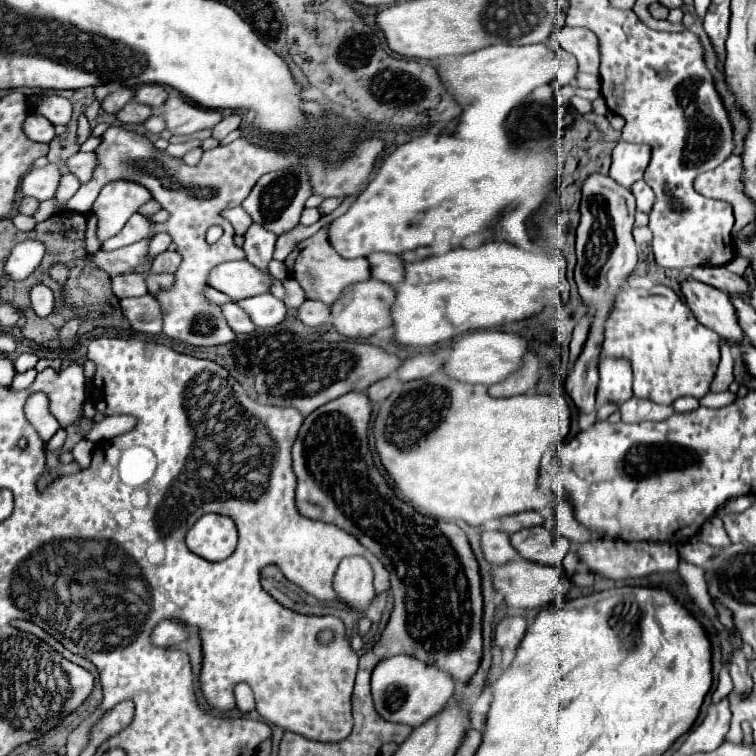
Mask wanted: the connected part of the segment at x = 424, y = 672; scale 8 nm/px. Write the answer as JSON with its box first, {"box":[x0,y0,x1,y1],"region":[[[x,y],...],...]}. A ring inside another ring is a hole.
{"box":[372,655,454,727],"region":[[[394,655],[390,659],[384,659],[372,673],[374,707],[386,721],[418,727],[438,711],[442,711],[452,695],[454,679],[446,671],[438,669],[436,665],[426,665],[424,661],[410,655]]]}

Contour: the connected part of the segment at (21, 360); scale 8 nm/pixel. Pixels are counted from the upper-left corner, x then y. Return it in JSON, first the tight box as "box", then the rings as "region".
{"box":[14,353,38,373],"region":[[[24,353],[14,361],[14,367],[16,367],[16,373],[24,373],[24,371],[28,371],[28,369],[34,369],[36,363],[38,363],[38,357],[36,357],[36,355]]]}

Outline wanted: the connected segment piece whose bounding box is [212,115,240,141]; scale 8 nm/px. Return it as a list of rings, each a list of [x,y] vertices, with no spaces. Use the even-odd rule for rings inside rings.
[[[228,115],[228,117],[224,117],[224,119],[212,129],[212,137],[220,141],[220,139],[224,139],[230,131],[238,129],[238,125],[240,125],[240,115]]]

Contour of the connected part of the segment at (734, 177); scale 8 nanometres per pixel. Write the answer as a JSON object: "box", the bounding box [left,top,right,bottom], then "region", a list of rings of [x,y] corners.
{"box":[694,155,754,233],"region":[[[730,155],[720,167],[714,169],[714,173],[698,175],[694,185],[696,185],[696,191],[700,195],[714,197],[714,199],[724,199],[734,207],[734,215],[736,215],[734,233],[754,219],[752,201],[742,193],[740,156]]]}

